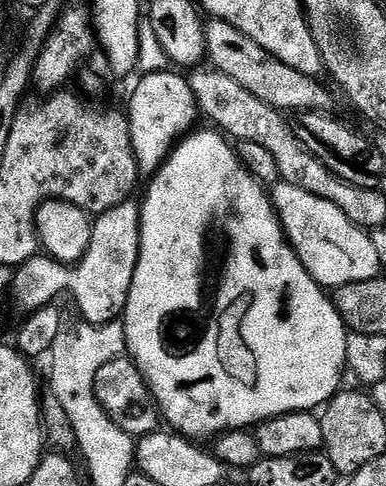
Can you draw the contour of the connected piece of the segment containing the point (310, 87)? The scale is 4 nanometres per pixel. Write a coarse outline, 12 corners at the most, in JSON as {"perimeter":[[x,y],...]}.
{"perimeter":[[210,18],[205,53],[282,113],[328,112],[329,91],[235,25]]}

